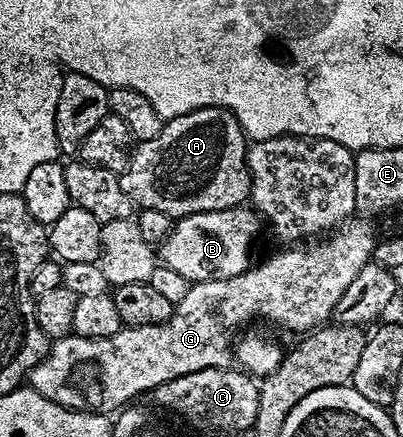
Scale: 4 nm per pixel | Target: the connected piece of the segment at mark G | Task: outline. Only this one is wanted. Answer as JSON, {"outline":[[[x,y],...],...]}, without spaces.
{"outline":[[[352,215],[340,221],[322,239],[283,247],[280,253],[273,254],[268,261],[249,267],[241,275],[233,275],[233,279],[194,282],[189,295],[185,295],[185,299],[181,299],[181,303],[175,306],[175,314],[160,325],[124,327],[117,335],[105,339],[72,335],[52,340],[51,350],[37,367],[33,367],[29,375],[30,388],[66,409],[75,409],[78,413],[111,415],[130,406],[134,402],[131,400],[138,393],[150,394],[161,383],[169,383],[193,371],[228,368],[233,361],[233,342],[237,337],[235,329],[258,317],[264,317],[283,329],[292,329],[298,335],[314,331],[332,320],[337,303],[341,295],[345,295],[349,283],[353,283],[353,279],[357,279],[357,271],[361,271],[361,267],[372,260],[377,236],[374,227],[366,220],[366,216]]]}

